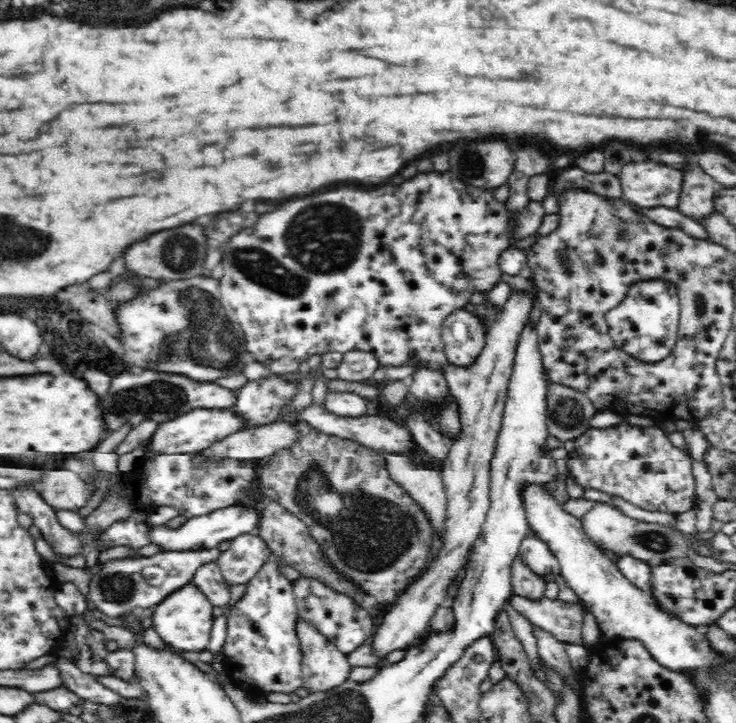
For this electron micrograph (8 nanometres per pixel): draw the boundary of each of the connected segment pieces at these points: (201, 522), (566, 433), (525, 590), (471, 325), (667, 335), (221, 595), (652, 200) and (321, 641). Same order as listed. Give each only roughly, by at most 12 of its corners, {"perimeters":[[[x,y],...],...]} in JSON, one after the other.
{"perimeters":[[[238,504],[192,516],[178,528],[151,524],[165,551],[208,550],[256,535],[258,511]],[[548,384],[547,429],[562,442],[598,411],[580,392]],[[519,554],[512,560],[513,595],[540,599],[547,581]],[[454,309],[441,333],[447,362],[474,366],[486,334],[475,314]],[[666,281],[634,283],[606,316],[617,348],[662,360],[678,334]],[[216,560],[204,561],[190,583],[213,605],[231,600]],[[654,162],[620,172],[635,206],[676,209],[682,172]],[[298,613],[303,693],[348,679],[347,655]]]}

